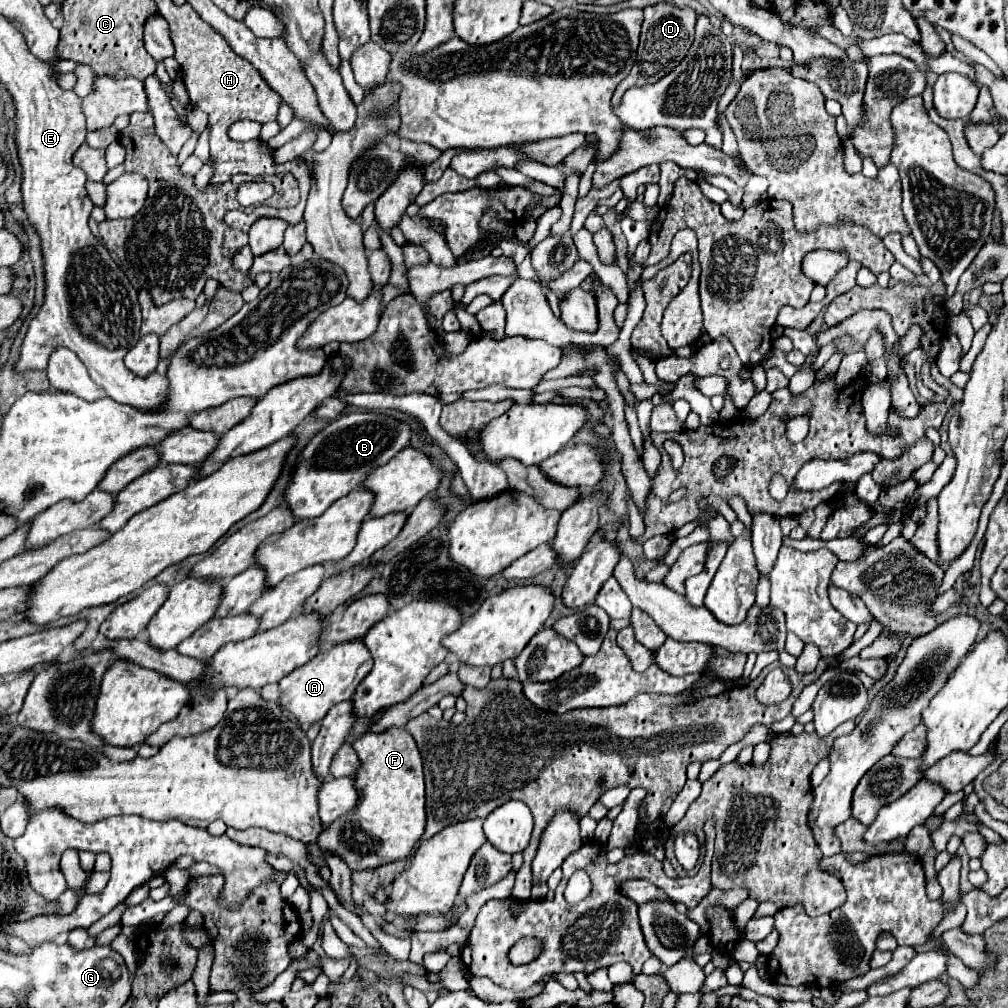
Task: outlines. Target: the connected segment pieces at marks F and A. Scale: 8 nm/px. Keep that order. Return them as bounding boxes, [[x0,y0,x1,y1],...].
[[317,728,425,870],[279,638,373,724]]

